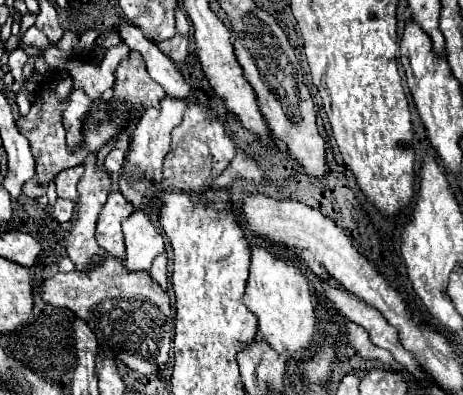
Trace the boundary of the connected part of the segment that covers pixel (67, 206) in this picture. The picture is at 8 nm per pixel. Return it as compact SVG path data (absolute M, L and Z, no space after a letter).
M58 199L56 205L54 205L54 217L56 217L60 223L70 221L72 209L74 209L74 203L72 203L72 201L68 201L68 199Z

